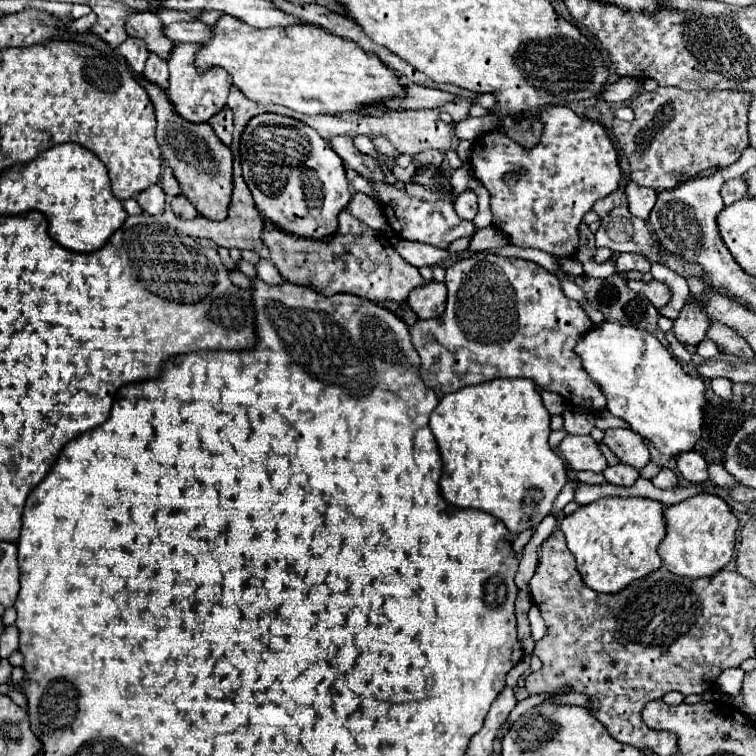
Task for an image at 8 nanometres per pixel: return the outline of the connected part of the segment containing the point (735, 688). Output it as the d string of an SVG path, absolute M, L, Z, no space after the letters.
M739 667L725 669L725 671L717 677L717 687L719 687L723 693L739 693L743 675L745 675L745 673L743 673Z

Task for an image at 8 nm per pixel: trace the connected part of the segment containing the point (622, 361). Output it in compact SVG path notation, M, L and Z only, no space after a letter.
M603 321L601 325L591 325L577 341L575 353L581 357L581 367L599 385L607 399L607 411L615 417L625 419L635 433L649 439L657 451L669 457L677 457L683 451L691 451L701 437L703 407L705 407L705 385L703 379L687 375L675 357L645 329L631 325L621 325L617 321Z

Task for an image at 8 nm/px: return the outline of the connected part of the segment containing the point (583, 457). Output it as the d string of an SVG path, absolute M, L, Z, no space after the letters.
M567 435L559 443L559 453L569 463L571 471L603 473L607 467L607 459L603 457L597 443L589 435L585 435L585 437Z

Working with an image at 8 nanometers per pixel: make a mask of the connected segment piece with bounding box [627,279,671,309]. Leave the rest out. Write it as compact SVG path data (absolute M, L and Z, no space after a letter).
M629 279L627 285L629 285L631 291L637 291L637 293L649 297L649 301L651 301L657 309L661 309L661 307L671 299L671 293L669 293L671 289L669 289L663 281L657 281L657 279L651 279L651 281Z

